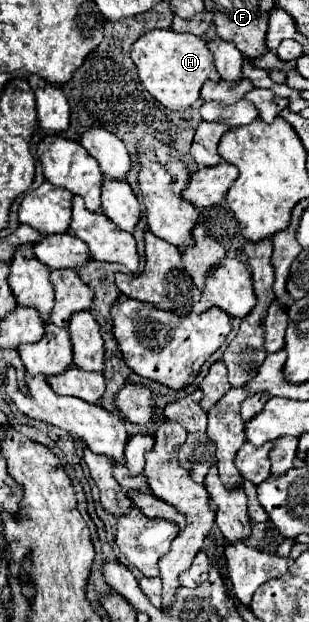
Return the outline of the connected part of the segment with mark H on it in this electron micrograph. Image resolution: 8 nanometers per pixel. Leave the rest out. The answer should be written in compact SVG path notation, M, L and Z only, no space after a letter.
M156 29L140 39L132 47L132 61L138 69L138 77L144 89L168 109L188 109L198 101L200 89L206 79L220 81L220 75L212 63L212 51L206 41L192 33L174 33L172 29Z

